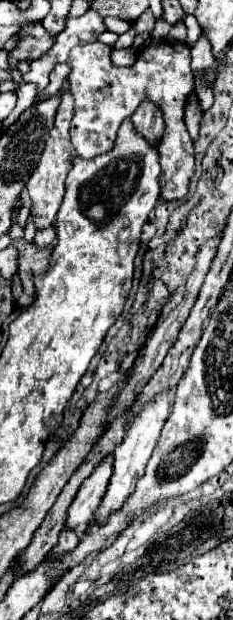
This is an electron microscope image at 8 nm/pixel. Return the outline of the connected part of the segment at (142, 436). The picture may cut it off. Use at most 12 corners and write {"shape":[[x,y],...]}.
{"shape":[[173,391],[145,405],[113,451],[113,475],[95,511],[105,525],[145,473]]}

